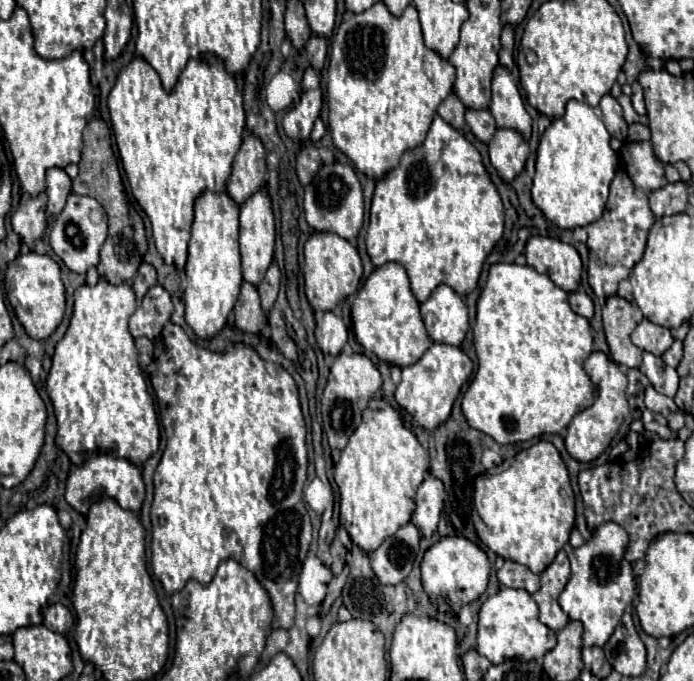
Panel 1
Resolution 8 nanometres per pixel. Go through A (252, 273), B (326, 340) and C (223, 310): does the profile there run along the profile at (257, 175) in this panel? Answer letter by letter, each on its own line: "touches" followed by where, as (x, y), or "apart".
A: touches (251, 195)
B: apart
C: touches (232, 200)

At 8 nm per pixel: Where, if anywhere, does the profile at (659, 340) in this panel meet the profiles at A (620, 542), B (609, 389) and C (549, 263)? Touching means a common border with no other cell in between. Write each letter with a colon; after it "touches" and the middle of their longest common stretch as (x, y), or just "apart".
A: apart
B: apart
C: apart

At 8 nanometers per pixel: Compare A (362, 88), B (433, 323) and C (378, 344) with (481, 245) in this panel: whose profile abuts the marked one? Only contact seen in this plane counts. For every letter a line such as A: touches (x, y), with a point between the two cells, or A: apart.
A: touches (409, 150)
B: touches (437, 287)
C: touches (405, 273)

